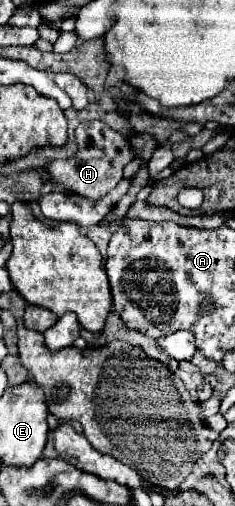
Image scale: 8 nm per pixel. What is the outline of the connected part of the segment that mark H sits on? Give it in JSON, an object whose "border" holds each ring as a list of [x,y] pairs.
{"border":[[[103,121],[81,123],[75,129],[75,139],[79,145],[77,155],[73,159],[53,161],[47,165],[45,171],[49,173],[53,183],[63,185],[65,189],[87,199],[101,199],[121,181],[123,167],[133,159],[133,151],[129,149],[127,139],[121,133],[109,129]]]}

